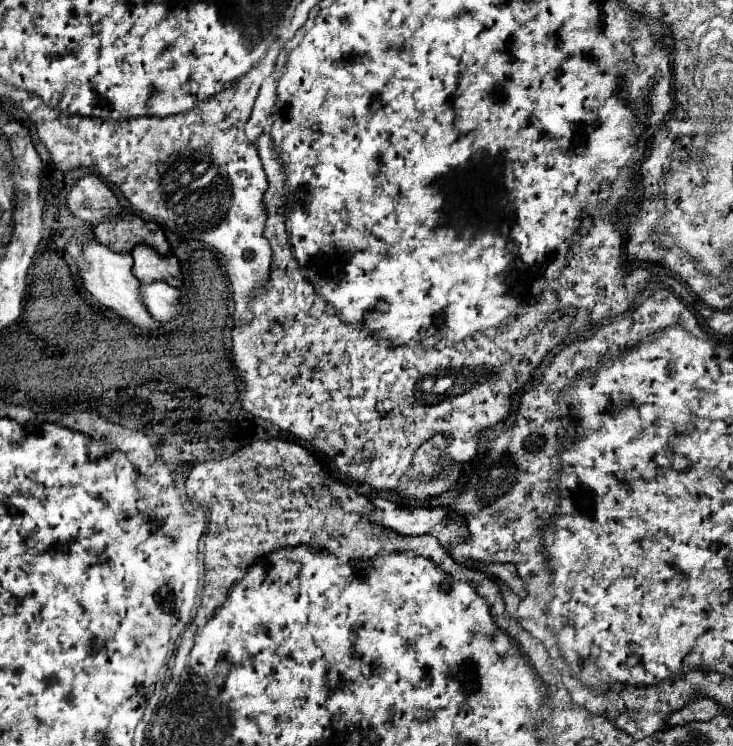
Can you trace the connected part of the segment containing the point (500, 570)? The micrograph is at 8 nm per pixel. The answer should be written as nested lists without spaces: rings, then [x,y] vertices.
[[[490,564],[490,566],[486,566],[486,568],[488,568],[490,574],[494,574],[496,578],[500,578],[502,582],[506,582],[516,594],[524,596],[524,584],[522,584],[522,580],[518,578],[518,574],[516,574],[516,570],[514,570],[512,564]]]

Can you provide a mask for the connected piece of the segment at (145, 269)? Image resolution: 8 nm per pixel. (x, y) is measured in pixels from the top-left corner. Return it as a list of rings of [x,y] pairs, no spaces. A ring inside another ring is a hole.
[[[138,244],[132,248],[132,274],[140,282],[152,282],[152,280],[164,280],[172,286],[180,286],[182,276],[180,276],[180,264],[174,254],[160,256],[154,248],[148,244]]]

